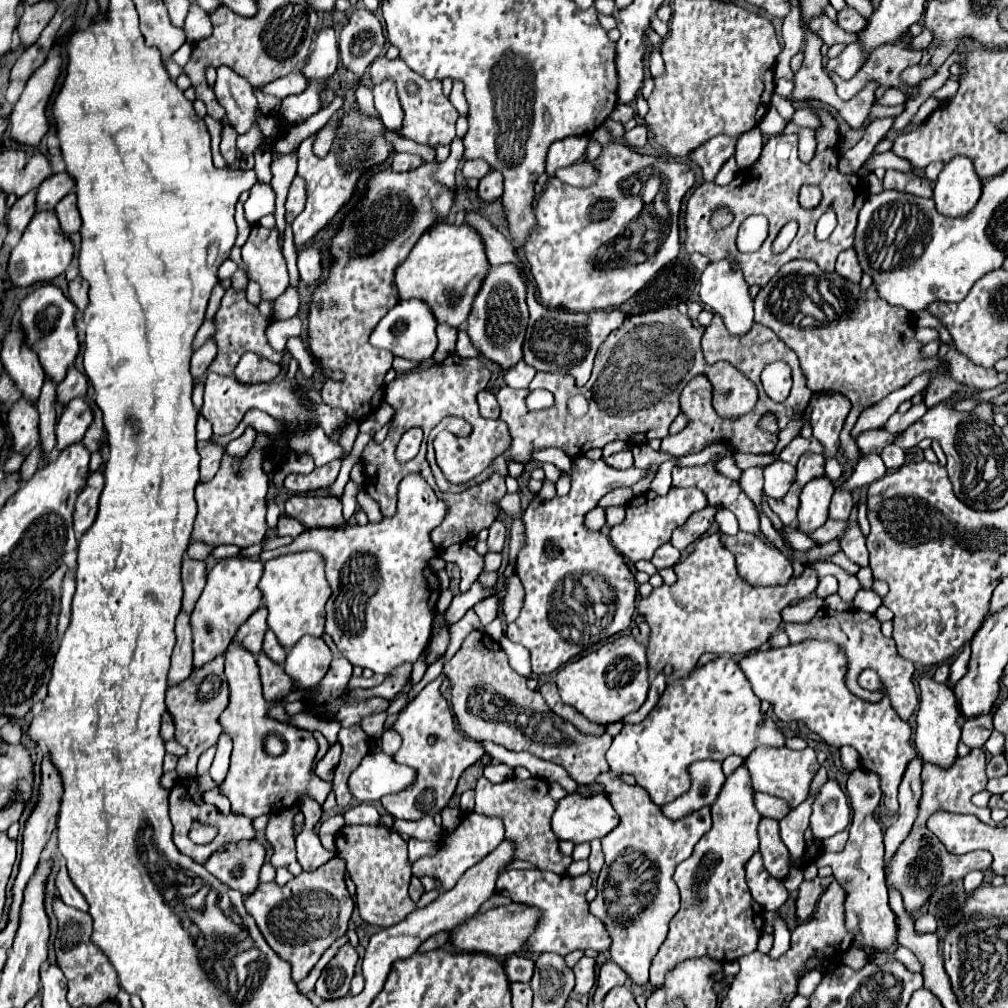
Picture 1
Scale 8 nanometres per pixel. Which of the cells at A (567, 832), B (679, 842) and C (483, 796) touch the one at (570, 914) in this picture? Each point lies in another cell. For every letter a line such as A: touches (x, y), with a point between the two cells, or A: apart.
A: apart
B: touches (604, 925)
C: touches (557, 873)

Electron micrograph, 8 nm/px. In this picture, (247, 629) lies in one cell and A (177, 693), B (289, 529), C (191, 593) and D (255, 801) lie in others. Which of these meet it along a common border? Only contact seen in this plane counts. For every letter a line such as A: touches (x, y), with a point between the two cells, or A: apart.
A: apart
B: apart
C: apart
D: touches (245, 648)

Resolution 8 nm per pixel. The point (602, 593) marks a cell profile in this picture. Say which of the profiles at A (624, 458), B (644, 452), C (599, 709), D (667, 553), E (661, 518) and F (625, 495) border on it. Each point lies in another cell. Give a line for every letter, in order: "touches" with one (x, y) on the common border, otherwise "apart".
A: touches (615, 467)
B: touches (639, 467)
C: touches (617, 635)
D: apart
E: touches (617, 549)
F: touches (611, 490)

